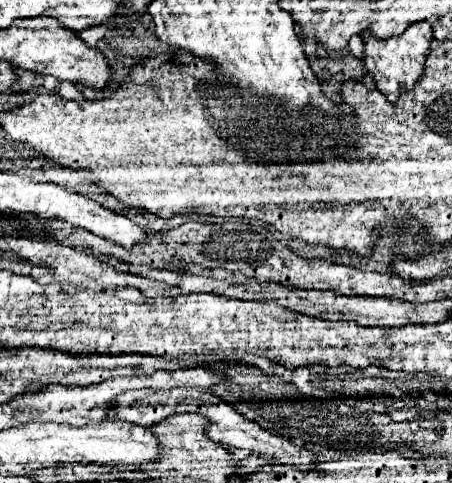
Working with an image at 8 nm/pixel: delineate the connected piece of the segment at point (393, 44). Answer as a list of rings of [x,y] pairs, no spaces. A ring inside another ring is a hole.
[[[420,21],[416,25],[410,25],[404,33],[400,33],[400,37],[376,39],[370,33],[364,33],[362,39],[364,39],[366,69],[372,75],[376,89],[380,93],[386,93],[386,99],[394,103],[400,97],[400,91],[412,89],[420,79],[420,75],[424,73],[424,63],[432,43],[432,25],[428,21]]]

